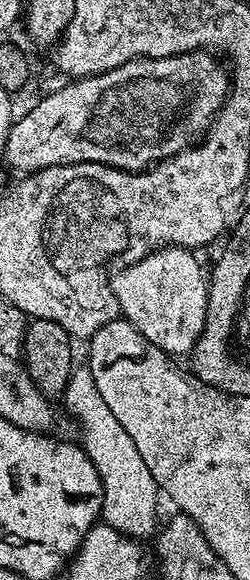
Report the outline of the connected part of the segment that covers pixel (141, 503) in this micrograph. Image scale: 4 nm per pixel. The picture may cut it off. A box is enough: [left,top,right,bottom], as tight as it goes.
[62,366,160,539]

